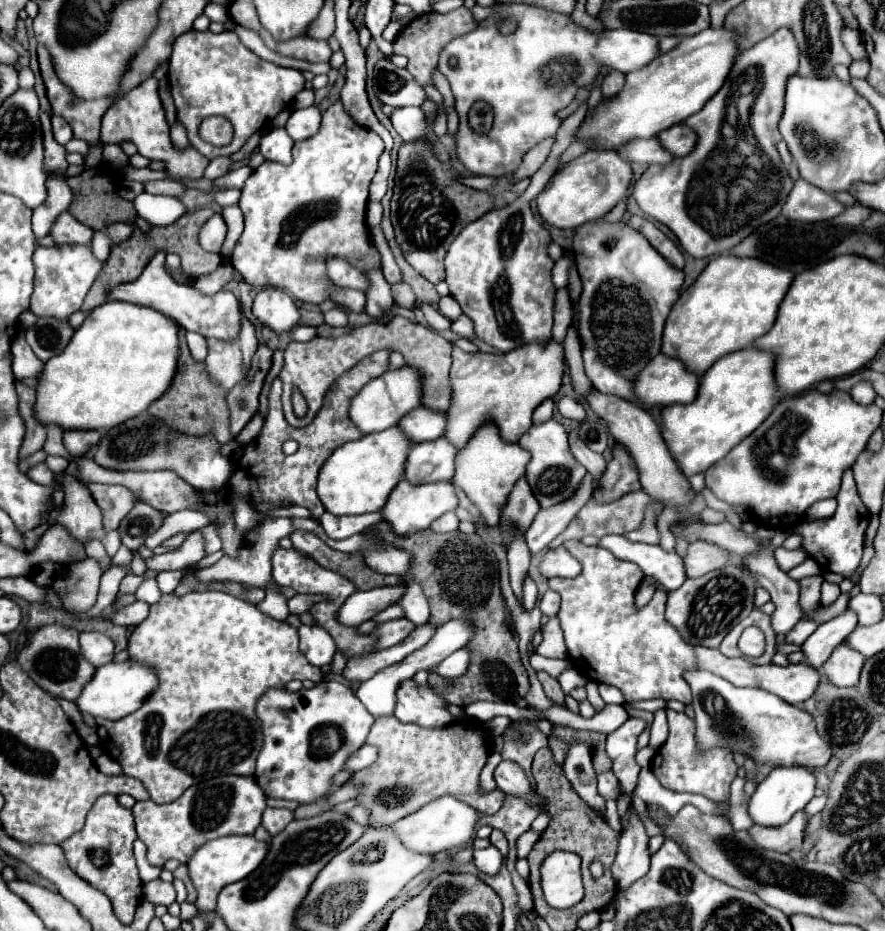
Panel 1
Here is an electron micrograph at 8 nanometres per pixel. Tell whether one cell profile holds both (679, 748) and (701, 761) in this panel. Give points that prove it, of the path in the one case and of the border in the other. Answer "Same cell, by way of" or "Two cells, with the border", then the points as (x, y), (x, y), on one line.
Same cell, by way of (690, 758)

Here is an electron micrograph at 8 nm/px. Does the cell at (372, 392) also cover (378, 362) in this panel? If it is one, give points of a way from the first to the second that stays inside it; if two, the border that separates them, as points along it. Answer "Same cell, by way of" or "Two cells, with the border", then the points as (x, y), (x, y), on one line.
Two cells, with the border (363, 435), (363, 432), (350, 418), (349, 405), (352, 398), (370, 380), (375, 380), (378, 376), (389, 370)

